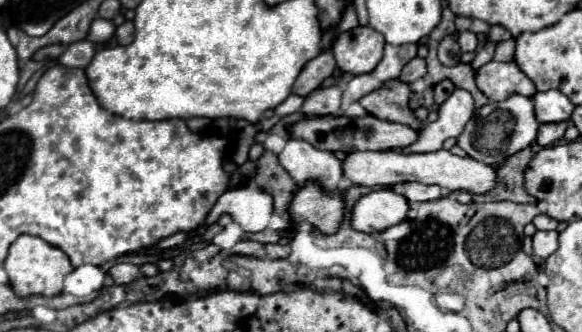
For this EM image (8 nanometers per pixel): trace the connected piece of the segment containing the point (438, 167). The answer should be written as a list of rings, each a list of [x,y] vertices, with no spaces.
[[[383,150],[383,152],[351,152],[343,160],[343,176],[353,186],[393,186],[399,182],[421,182],[437,184],[443,190],[457,192],[467,190],[471,194],[483,194],[495,186],[495,168],[473,158],[461,158],[449,150],[437,152],[411,152],[403,154],[401,150]]]

